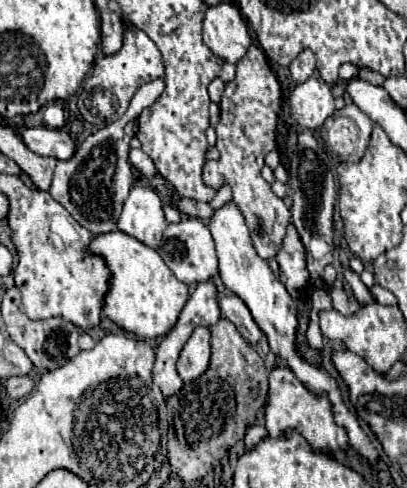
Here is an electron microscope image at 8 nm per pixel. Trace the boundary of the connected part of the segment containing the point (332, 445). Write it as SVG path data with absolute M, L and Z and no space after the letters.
M274 366L268 372L268 404L264 410L264 422L266 422L264 424L266 430L270 430L270 438L278 438L284 428L286 430L296 428L312 444L314 450L326 454L350 446L346 440L346 430L338 428L338 424L334 422L332 408L326 396L312 394L288 368L282 366Z

